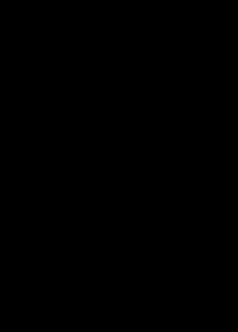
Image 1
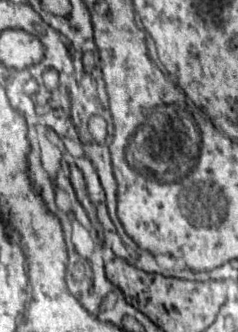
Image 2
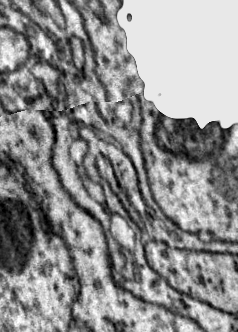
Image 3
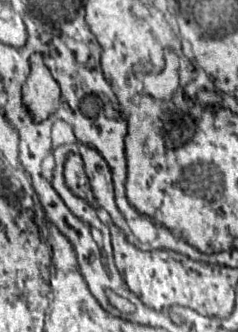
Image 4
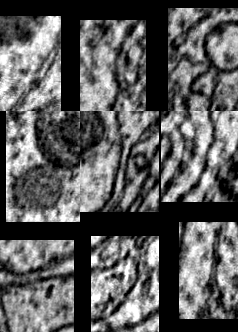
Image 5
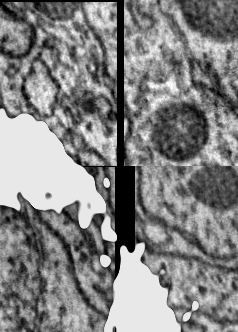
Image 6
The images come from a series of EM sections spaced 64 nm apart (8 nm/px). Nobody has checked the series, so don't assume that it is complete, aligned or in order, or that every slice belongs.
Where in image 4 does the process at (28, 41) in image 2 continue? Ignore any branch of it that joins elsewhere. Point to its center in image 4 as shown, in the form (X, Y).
(6, 24)

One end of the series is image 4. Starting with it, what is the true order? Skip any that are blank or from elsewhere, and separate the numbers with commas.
4, 6, 5, 3, 2

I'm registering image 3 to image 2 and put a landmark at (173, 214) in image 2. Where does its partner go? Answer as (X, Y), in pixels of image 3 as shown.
(208, 191)

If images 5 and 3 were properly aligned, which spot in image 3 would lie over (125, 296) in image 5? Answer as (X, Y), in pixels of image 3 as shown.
(160, 279)

